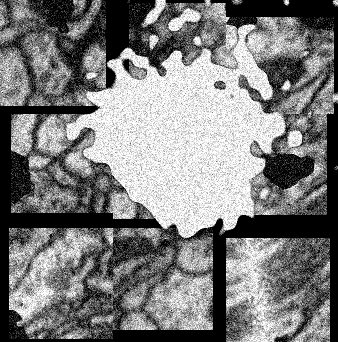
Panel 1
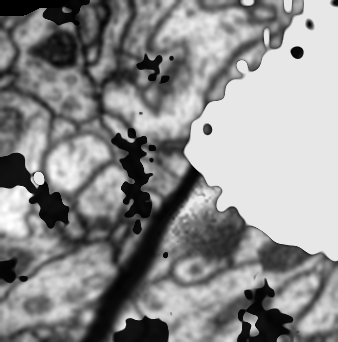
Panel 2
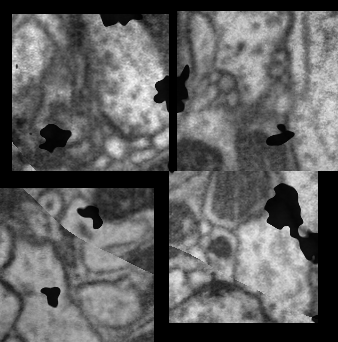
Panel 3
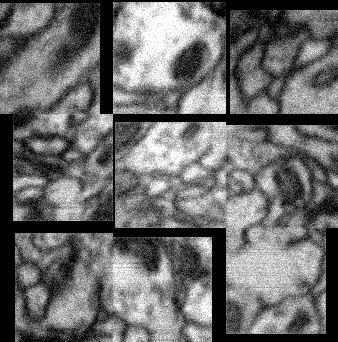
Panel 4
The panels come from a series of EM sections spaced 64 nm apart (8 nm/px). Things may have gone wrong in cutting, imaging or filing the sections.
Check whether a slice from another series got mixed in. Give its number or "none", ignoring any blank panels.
3

